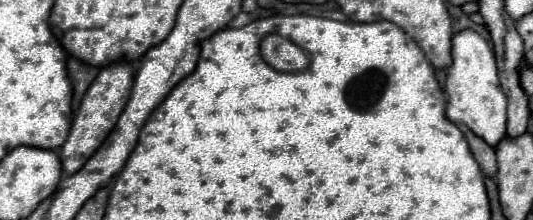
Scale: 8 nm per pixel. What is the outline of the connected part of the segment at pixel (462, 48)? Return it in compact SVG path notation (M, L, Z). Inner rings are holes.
M461 30L453 36L451 48L451 66L447 68L447 82L444 94L447 102L447 118L455 124L465 124L477 136L483 136L489 146L495 146L499 136L505 136L507 124L507 96L501 90L495 54L489 42L475 30Z

